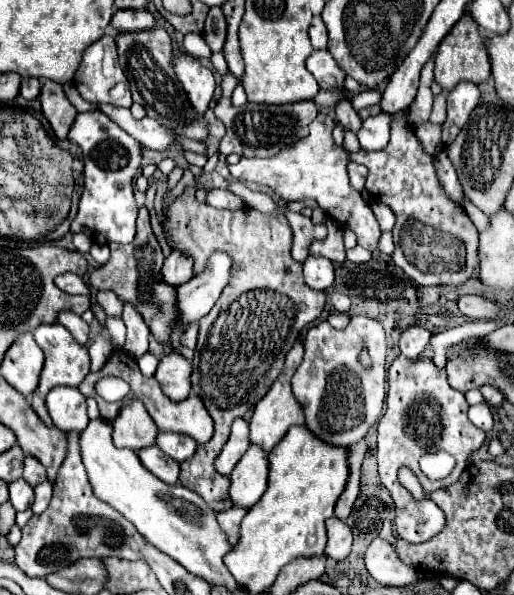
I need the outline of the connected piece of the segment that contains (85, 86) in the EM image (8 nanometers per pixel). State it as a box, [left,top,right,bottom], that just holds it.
[75,36,133,108]

